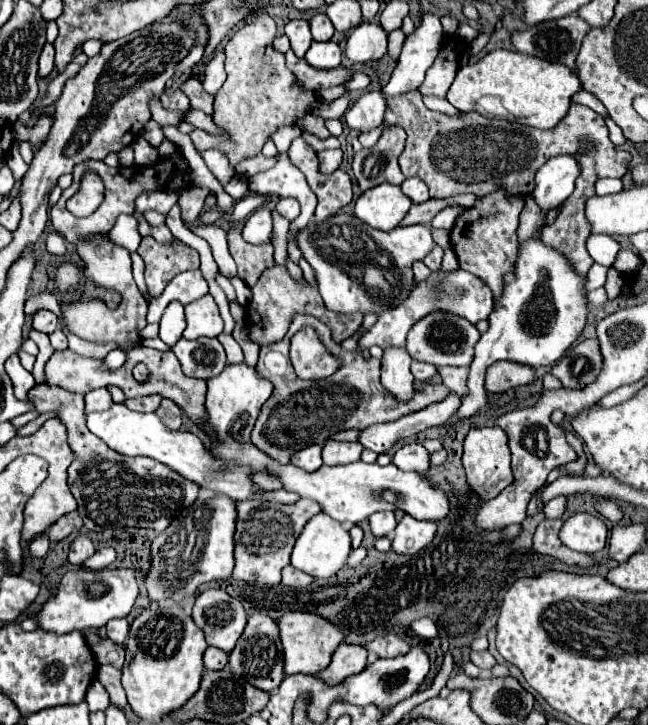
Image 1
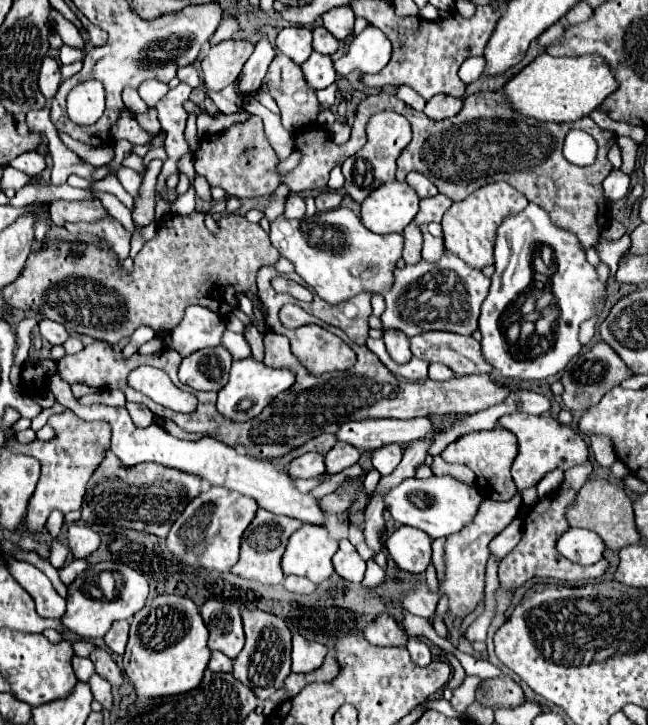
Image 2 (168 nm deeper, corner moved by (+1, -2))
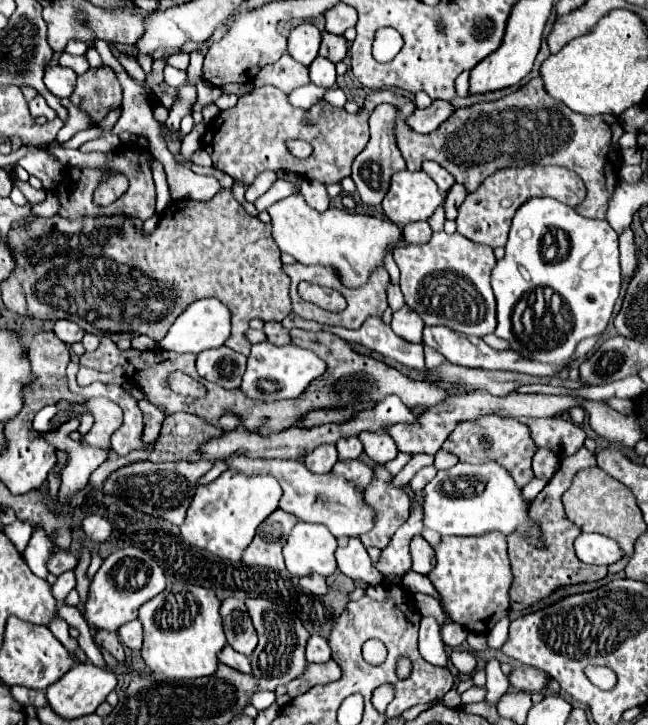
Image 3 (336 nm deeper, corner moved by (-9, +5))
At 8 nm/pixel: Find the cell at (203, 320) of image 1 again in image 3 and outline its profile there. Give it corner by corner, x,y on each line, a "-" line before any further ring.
203,298
203,300
197,300
195,304
191,304
173,322
169,334
159,344
161,344
163,350
173,350
177,354
185,354
185,352
199,354
199,352
203,352
207,348
219,348
219,346
223,346
225,340
229,338
229,334
231,334
231,312
229,312
229,308
221,300

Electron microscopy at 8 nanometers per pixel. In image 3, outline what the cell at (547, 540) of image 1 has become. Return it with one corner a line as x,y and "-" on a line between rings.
581,446
575,454
567,456
561,460
559,472
549,480
549,484
537,494
537,498
531,504
531,518
541,526
543,538
545,538
545,548
531,548
525,540
519,540
517,536
509,536
509,560
511,560
511,570
515,576
515,584
511,586
511,610
515,612
525,612
531,608
535,602
551,596
555,590
571,584
581,584
581,582
597,582
607,576
607,568
603,566
589,566
577,560
573,552
573,542
581,533
581,530
569,522
563,510
561,496
563,492
571,486
571,480
577,470
595,466
595,452
587,450

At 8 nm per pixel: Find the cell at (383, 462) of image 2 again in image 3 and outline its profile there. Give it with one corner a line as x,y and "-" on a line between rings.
361,432
357,438
361,440
367,456
377,464
385,464
397,456
397,446
385,432

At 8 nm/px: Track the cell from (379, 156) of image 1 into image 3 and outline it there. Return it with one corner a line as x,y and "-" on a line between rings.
381,104
379,108
375,108
375,112
371,114
369,118
369,128
371,128
371,140
365,148
363,154
359,154
353,162
353,182
357,184
357,192
363,200
363,204
369,204
369,206
377,206
381,204
381,200
385,198
387,190
389,190
389,182
391,182
391,176
399,170
405,168
405,160
395,144
395,136
393,136
393,122
395,122
395,108
391,108
391,104

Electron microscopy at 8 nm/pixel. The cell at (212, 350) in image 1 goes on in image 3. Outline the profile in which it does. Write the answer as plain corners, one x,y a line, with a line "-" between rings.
221,346
215,350
205,350
197,356
197,372
201,378
215,382
227,390
239,388
245,372
247,358
235,350

